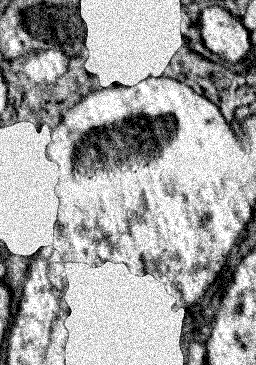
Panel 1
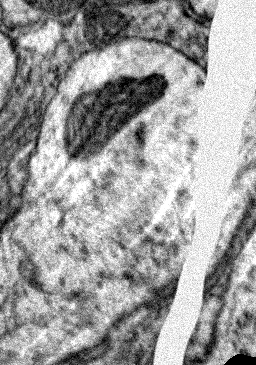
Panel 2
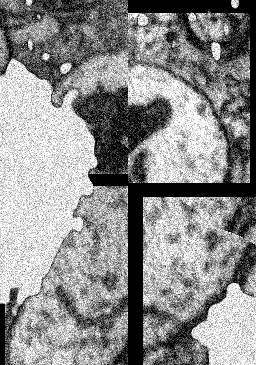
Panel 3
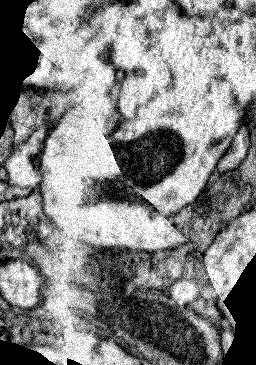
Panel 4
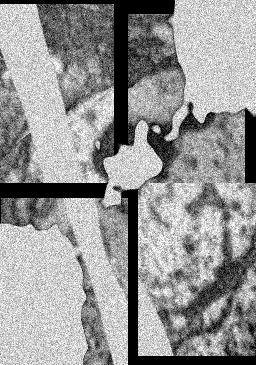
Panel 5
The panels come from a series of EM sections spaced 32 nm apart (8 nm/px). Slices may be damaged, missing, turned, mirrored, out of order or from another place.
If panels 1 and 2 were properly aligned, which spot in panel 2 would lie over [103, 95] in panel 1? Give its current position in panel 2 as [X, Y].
[87, 60]

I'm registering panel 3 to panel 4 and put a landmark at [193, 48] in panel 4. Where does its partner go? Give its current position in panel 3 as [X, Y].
[122, 268]

